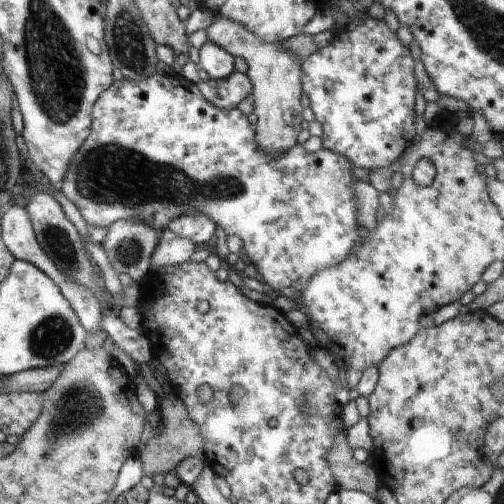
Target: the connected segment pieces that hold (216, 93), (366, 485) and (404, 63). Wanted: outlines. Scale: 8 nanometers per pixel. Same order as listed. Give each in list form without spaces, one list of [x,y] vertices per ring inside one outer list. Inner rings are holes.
[[[239,72],[230,73],[223,79],[208,79],[197,82],[198,90],[202,96],[221,111],[230,112],[251,94],[253,84],[247,74]]]
[[[340,416],[339,422],[339,431],[335,436],[335,445],[331,446],[331,451],[328,451],[327,461],[329,467],[331,468],[332,474],[334,474],[337,483],[339,484],[339,490],[355,490],[355,491],[364,491],[368,493],[375,501],[379,501],[376,498],[376,493],[379,486],[379,476],[374,470],[372,464],[367,465],[366,463],[360,463],[354,459],[353,448],[350,446],[350,443],[347,439],[347,430],[348,428],[344,425],[342,416]]]
[[[367,16],[367,21],[364,25],[354,25],[351,22],[344,23],[344,29],[338,34],[338,36],[332,37],[331,41],[327,46],[316,49],[308,58],[305,58],[301,62],[302,69],[302,86],[303,92],[308,96],[310,100],[310,108],[315,114],[315,119],[322,124],[323,136],[321,141],[324,148],[329,151],[337,152],[342,156],[345,156],[354,166],[359,166],[360,168],[366,169],[376,169],[376,168],[388,168],[388,166],[395,166],[396,160],[416,142],[416,129],[414,127],[414,119],[416,118],[416,113],[414,111],[414,102],[417,92],[417,82],[415,79],[415,60],[412,59],[410,55],[409,46],[405,46],[396,37],[396,32],[390,30],[386,25],[386,21],[376,20]]]

